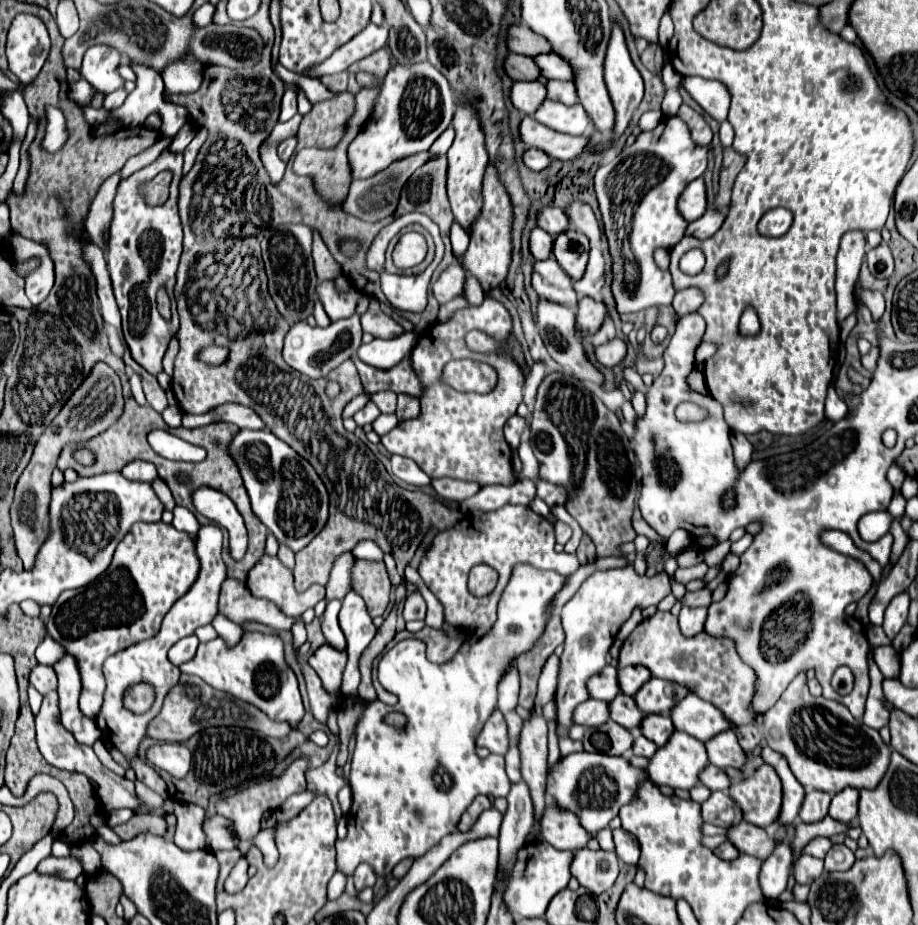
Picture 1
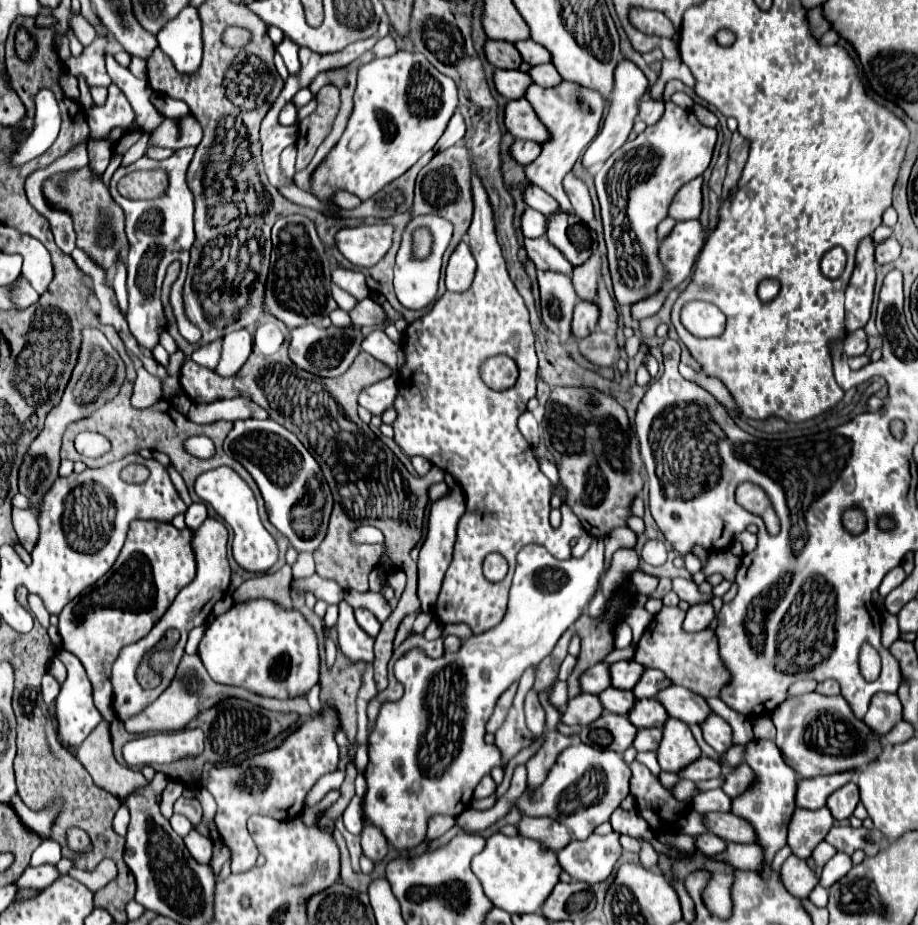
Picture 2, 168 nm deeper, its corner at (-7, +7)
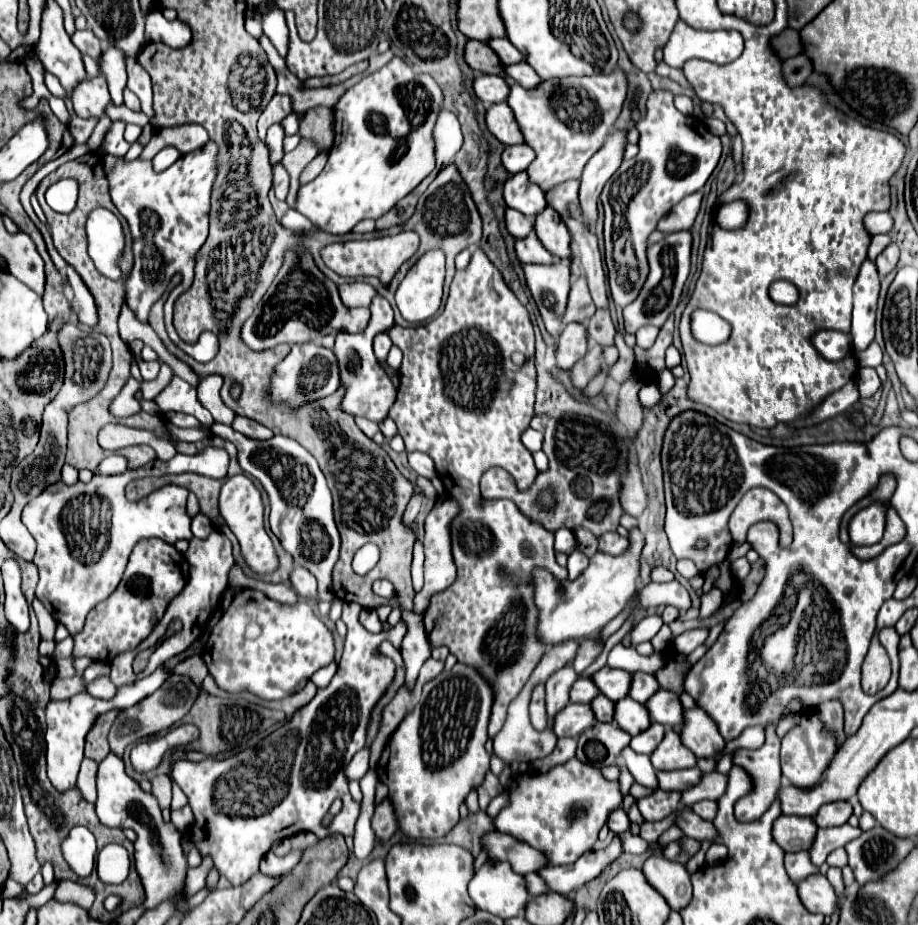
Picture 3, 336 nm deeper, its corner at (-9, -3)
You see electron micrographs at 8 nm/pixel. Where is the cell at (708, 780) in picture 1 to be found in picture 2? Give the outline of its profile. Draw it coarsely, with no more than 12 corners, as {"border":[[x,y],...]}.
{"border":[[703,755],[679,771],[681,779],[697,783],[719,777],[721,765]]}

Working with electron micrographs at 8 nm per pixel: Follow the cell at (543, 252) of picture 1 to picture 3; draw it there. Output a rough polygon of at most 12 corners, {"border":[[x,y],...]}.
{"border":[[507,209],[509,233],[525,239],[533,233],[533,219]]}

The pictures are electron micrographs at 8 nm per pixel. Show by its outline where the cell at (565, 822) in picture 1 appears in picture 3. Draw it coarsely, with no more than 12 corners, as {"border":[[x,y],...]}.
{"border":[[507,833],[483,837],[489,857],[521,875],[549,865],[545,853]]}

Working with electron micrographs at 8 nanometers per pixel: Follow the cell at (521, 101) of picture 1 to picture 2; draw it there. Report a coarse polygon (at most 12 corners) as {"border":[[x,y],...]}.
{"border":[[495,69],[493,83],[505,99],[521,99],[531,77]]}

